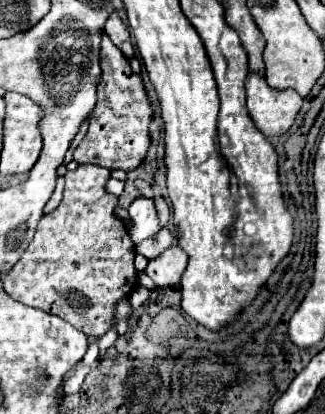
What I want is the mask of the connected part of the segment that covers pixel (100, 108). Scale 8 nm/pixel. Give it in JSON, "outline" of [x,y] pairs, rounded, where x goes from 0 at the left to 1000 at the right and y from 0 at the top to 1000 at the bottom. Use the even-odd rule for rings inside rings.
{"outline":[[[317,85],[311,162],[317,162],[317,181],[298,220],[305,249],[280,273],[274,312],[255,341],[225,365],[225,384],[237,394],[286,394],[335,413],[378,408],[385,418],[397,418],[434,403],[458,365],[458,345],[465,345],[458,297],[471,283],[471,254],[452,234],[434,186],[397,162],[397,143],[378,138],[360,114],[348,114],[329,85]]]}

